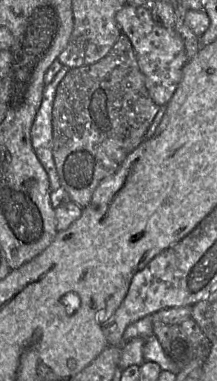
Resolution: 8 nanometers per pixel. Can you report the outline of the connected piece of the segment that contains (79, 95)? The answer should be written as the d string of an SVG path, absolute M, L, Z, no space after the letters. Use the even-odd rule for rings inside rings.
M124 34L101 60L68 70L56 91L52 127L54 163L61 187L68 192L71 201L82 208L88 205L101 180L115 173L127 155L145 140L159 109L146 88L131 41Z

